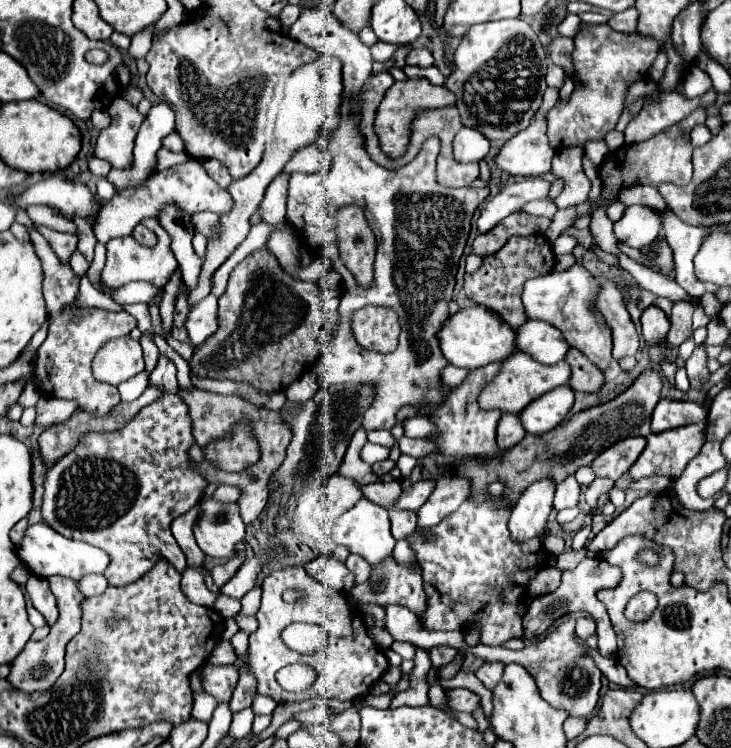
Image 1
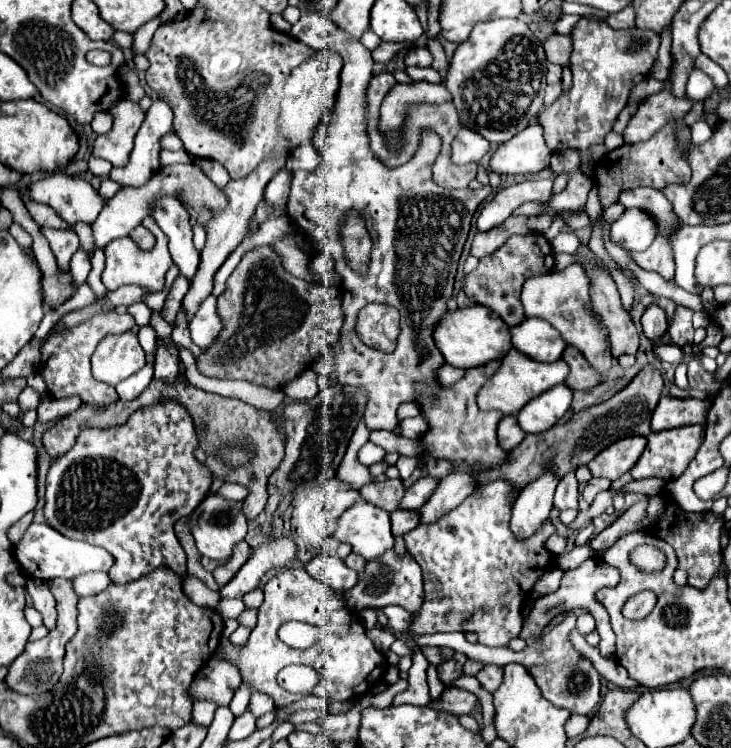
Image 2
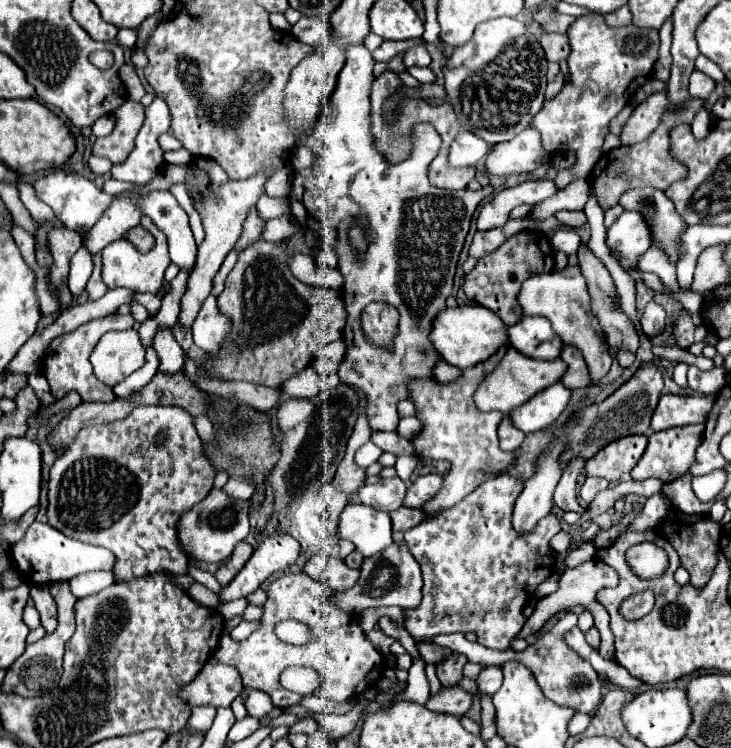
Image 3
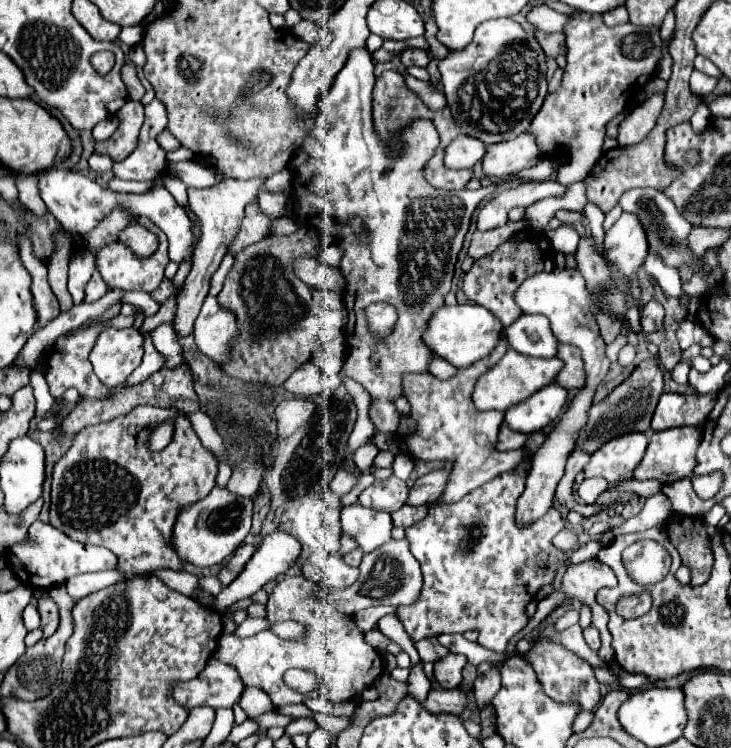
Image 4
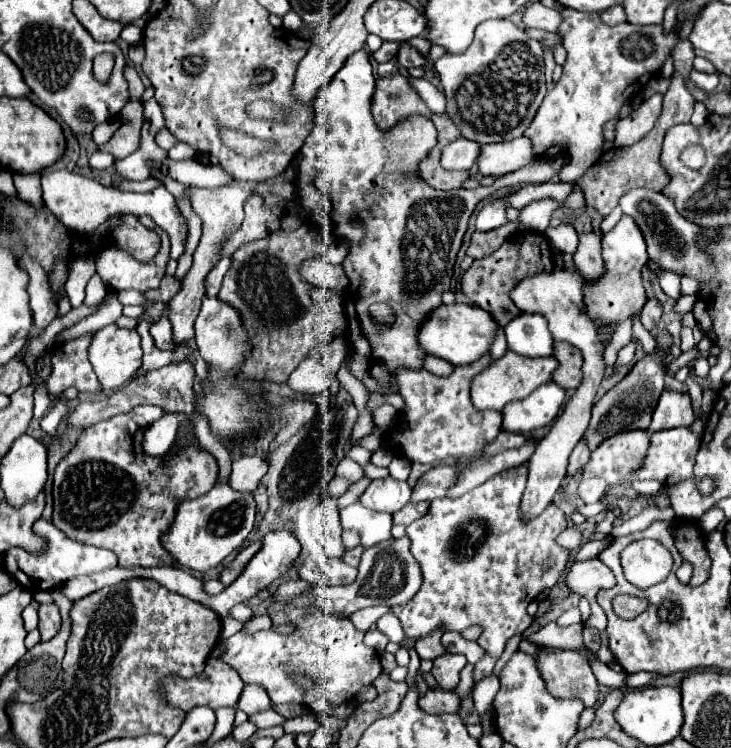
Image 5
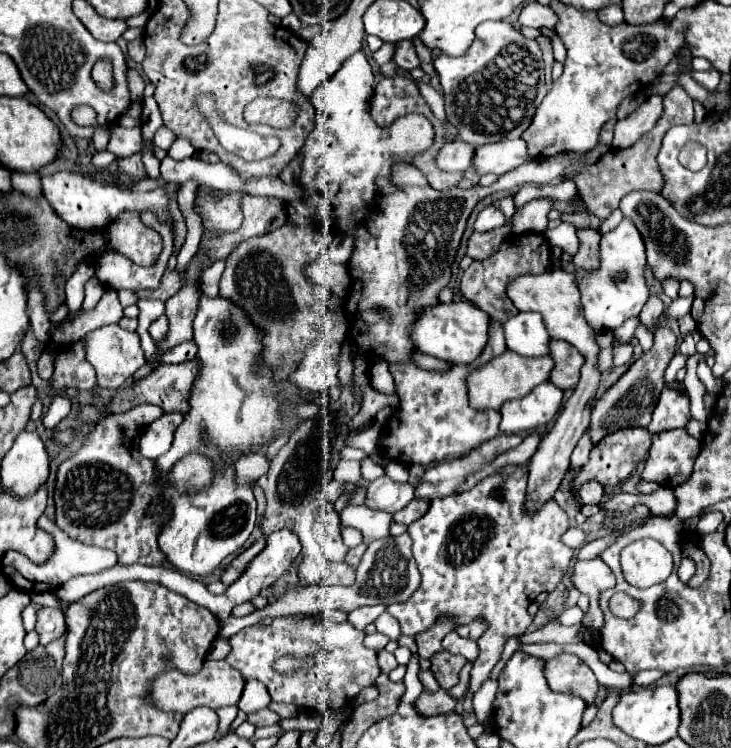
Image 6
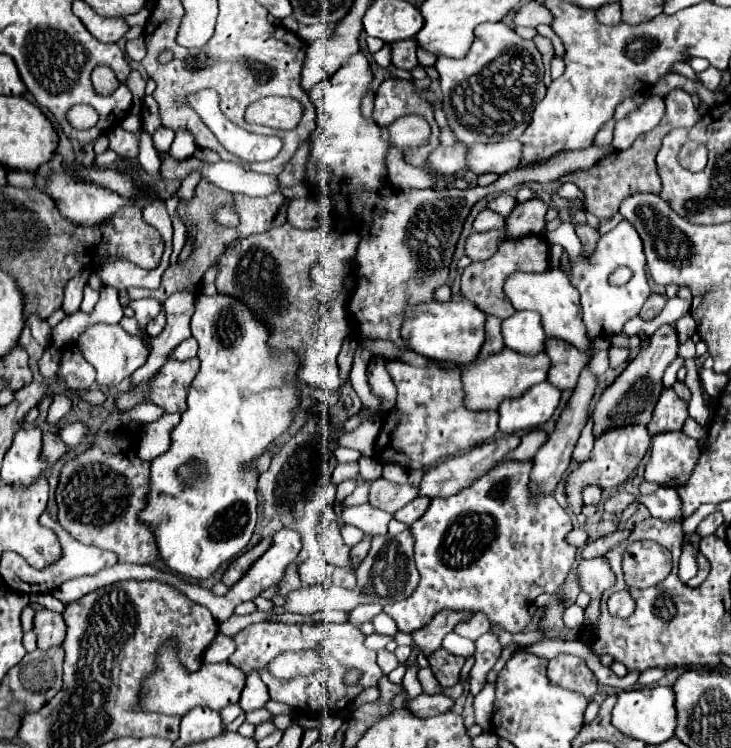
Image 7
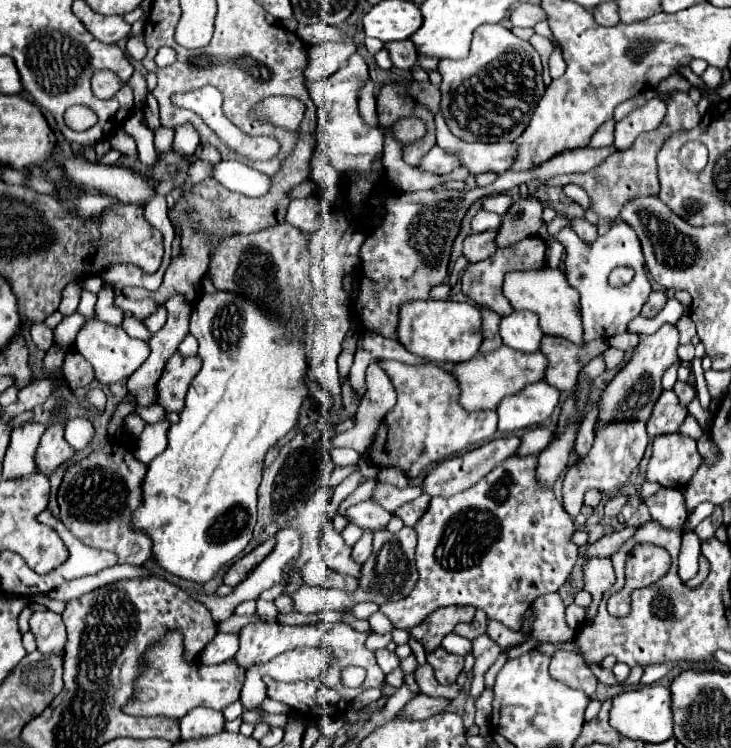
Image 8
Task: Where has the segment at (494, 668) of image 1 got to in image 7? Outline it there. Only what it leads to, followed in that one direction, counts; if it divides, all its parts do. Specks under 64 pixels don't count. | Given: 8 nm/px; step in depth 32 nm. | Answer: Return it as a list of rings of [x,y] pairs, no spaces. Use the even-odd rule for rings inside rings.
[[[486,682],[484,688],[474,696],[474,710],[476,710],[476,724],[484,728],[484,732],[490,730],[490,716],[492,716],[492,702],[494,702],[496,684]]]

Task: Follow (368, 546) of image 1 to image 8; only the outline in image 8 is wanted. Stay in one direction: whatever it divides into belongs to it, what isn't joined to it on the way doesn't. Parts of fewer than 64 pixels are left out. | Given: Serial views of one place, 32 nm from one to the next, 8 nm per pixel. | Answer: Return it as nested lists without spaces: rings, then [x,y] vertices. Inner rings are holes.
[[[366,500],[366,502],[360,502],[356,506],[350,506],[344,514],[344,518],[356,526],[360,526],[362,530],[370,530],[370,532],[378,532],[378,530],[384,530],[386,524],[390,522],[392,514],[386,512],[380,504],[372,502],[372,500]]]

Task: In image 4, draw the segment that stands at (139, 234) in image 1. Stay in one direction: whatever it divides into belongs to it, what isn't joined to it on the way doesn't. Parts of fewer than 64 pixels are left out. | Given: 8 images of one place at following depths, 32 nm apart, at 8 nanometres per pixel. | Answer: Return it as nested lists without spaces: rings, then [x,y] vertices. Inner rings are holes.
[[[138,222],[120,234],[120,242],[128,244],[138,256],[150,256],[156,250],[156,236],[142,228]]]

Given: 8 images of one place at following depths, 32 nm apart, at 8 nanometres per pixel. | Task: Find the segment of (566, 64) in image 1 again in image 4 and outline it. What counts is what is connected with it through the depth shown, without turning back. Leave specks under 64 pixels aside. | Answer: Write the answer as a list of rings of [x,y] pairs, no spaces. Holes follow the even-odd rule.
[[[538,32],[536,38],[540,40],[540,46],[544,48],[544,52],[550,58],[558,58],[560,54],[566,54],[566,42],[562,34],[546,34],[546,32]]]

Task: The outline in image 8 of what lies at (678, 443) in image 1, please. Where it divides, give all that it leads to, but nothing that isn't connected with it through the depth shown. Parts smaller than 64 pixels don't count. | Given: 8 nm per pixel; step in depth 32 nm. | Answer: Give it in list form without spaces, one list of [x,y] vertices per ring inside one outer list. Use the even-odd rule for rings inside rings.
[[[680,432],[656,436],[646,480],[666,488],[684,488],[700,462],[702,456],[696,448],[696,440]]]

